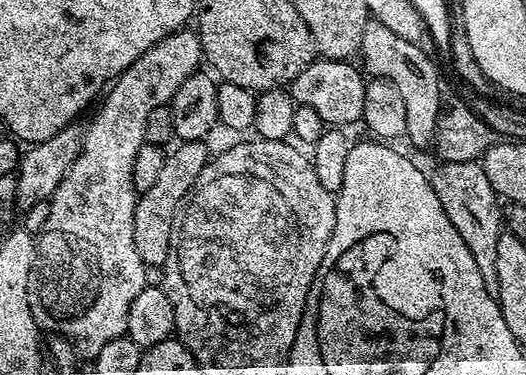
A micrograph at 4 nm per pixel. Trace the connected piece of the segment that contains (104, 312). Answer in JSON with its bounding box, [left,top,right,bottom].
[30,30,203,358]

